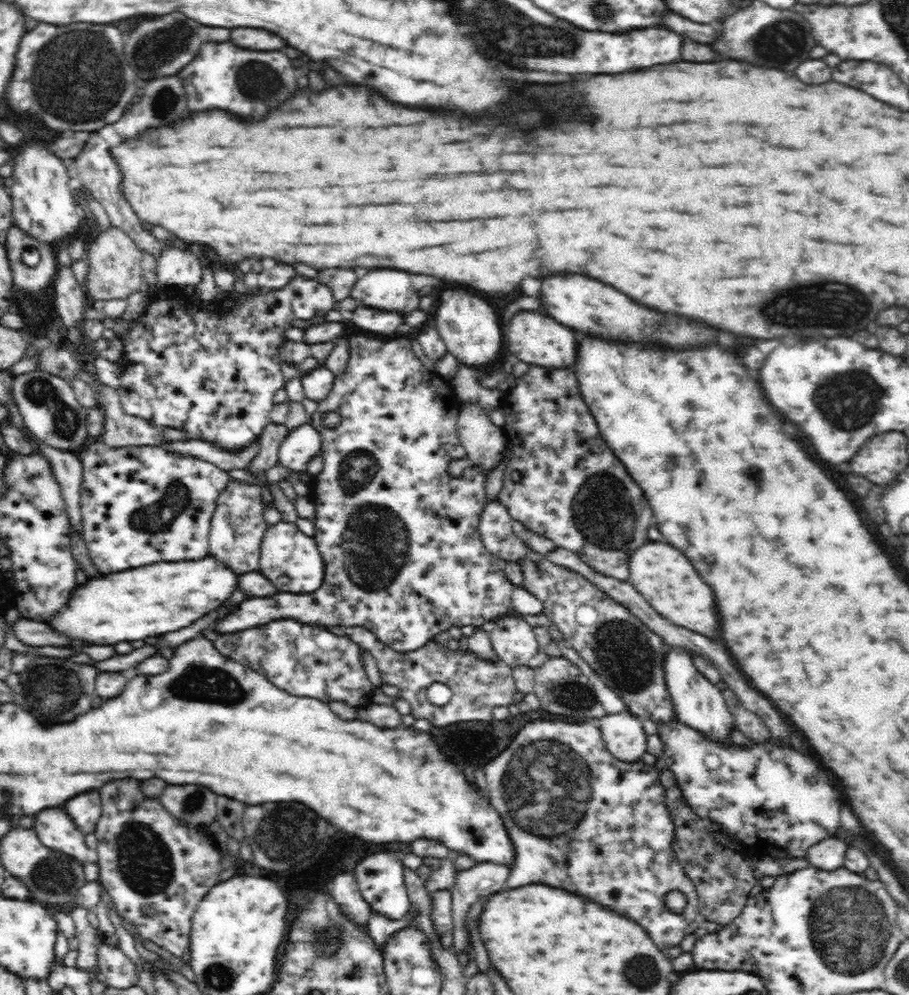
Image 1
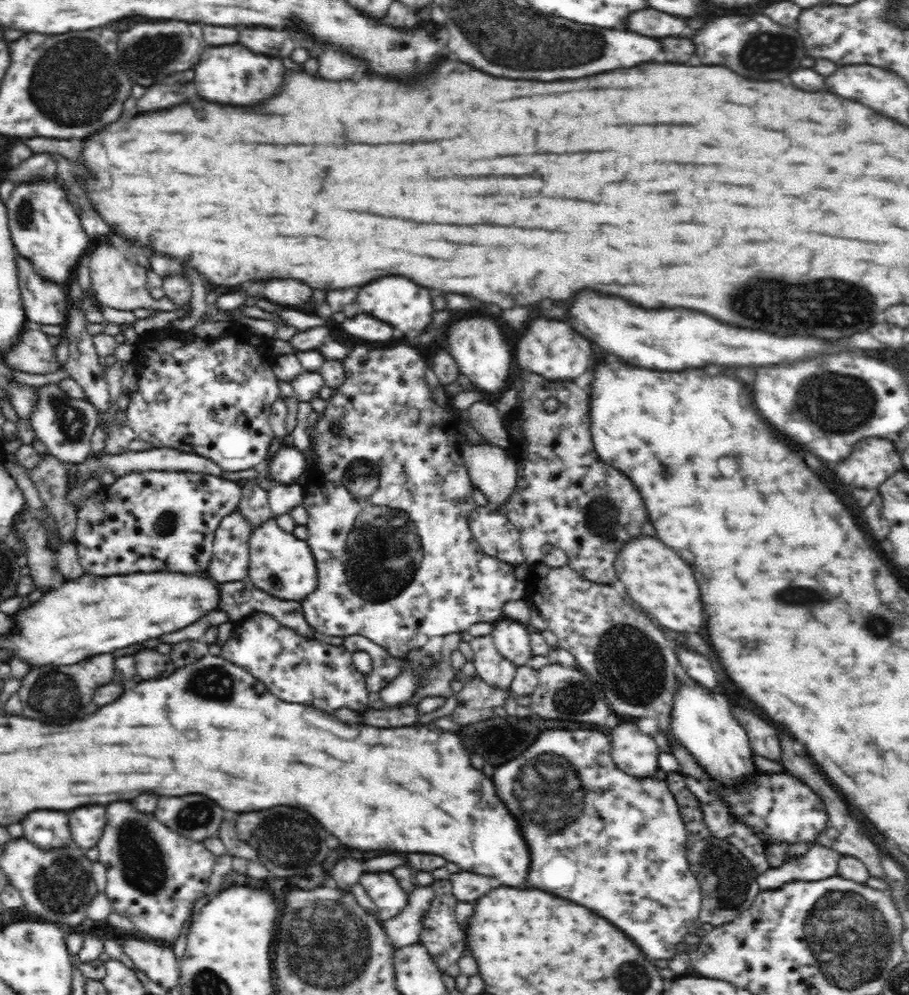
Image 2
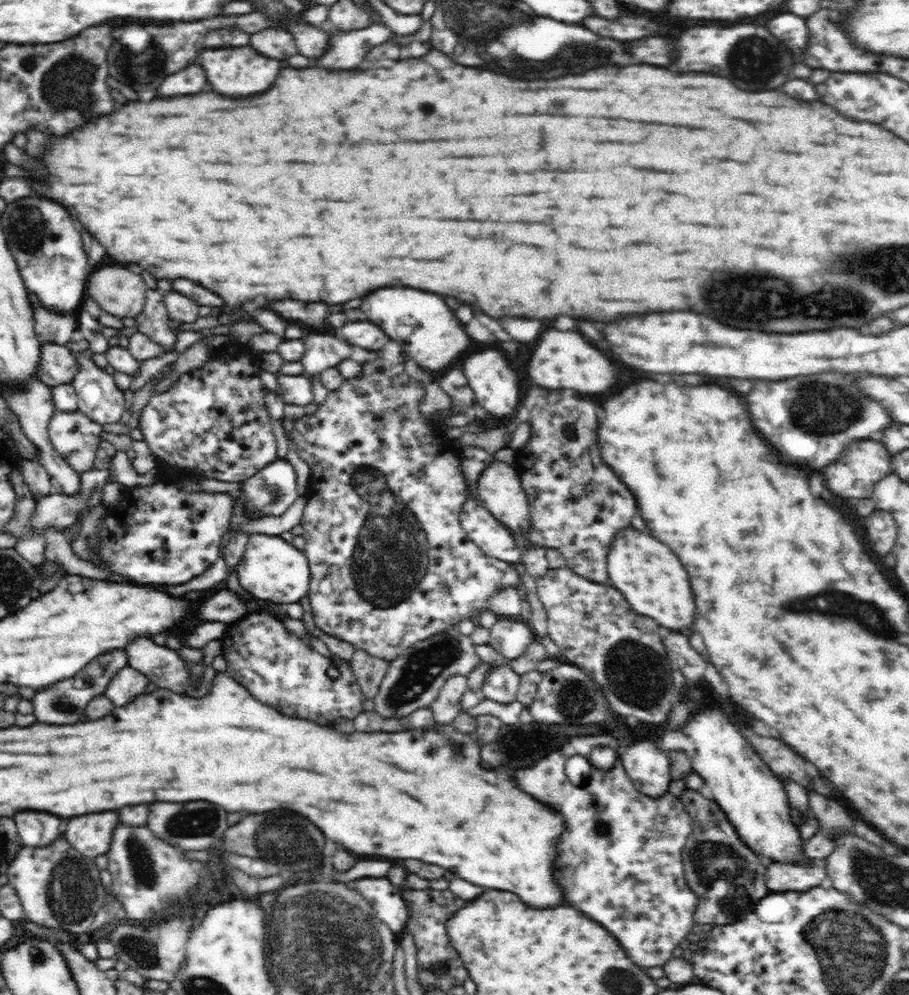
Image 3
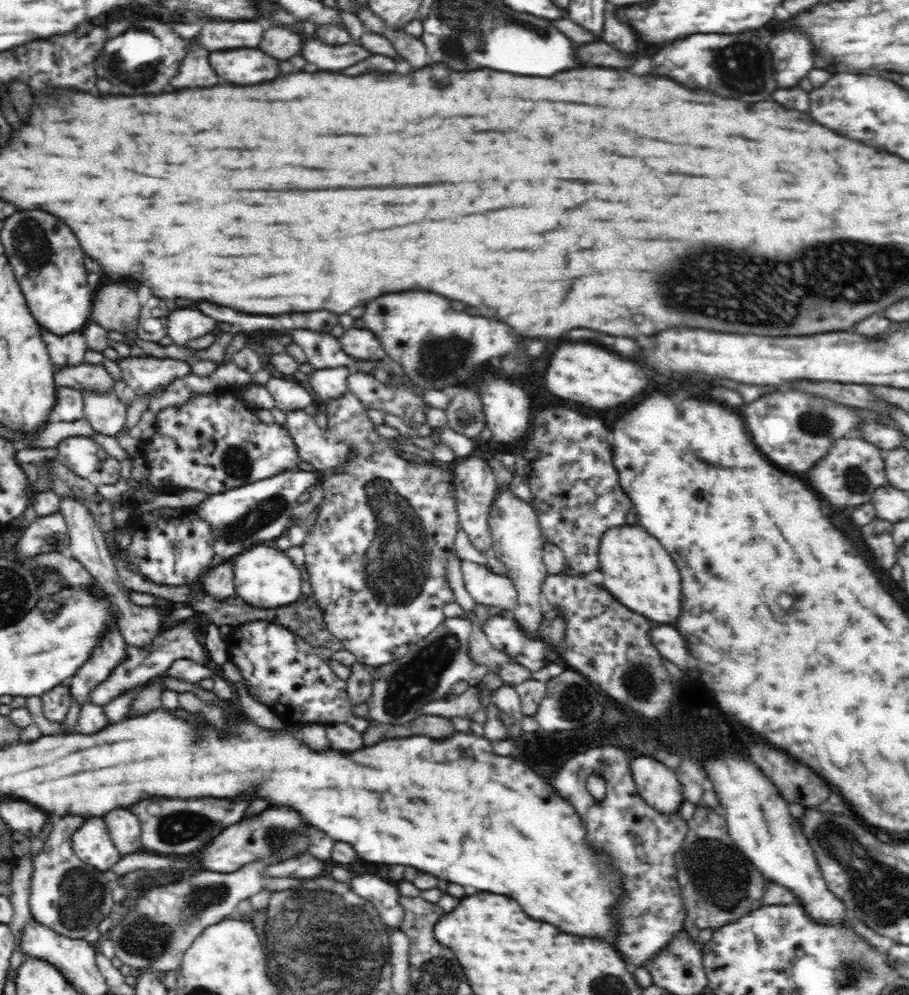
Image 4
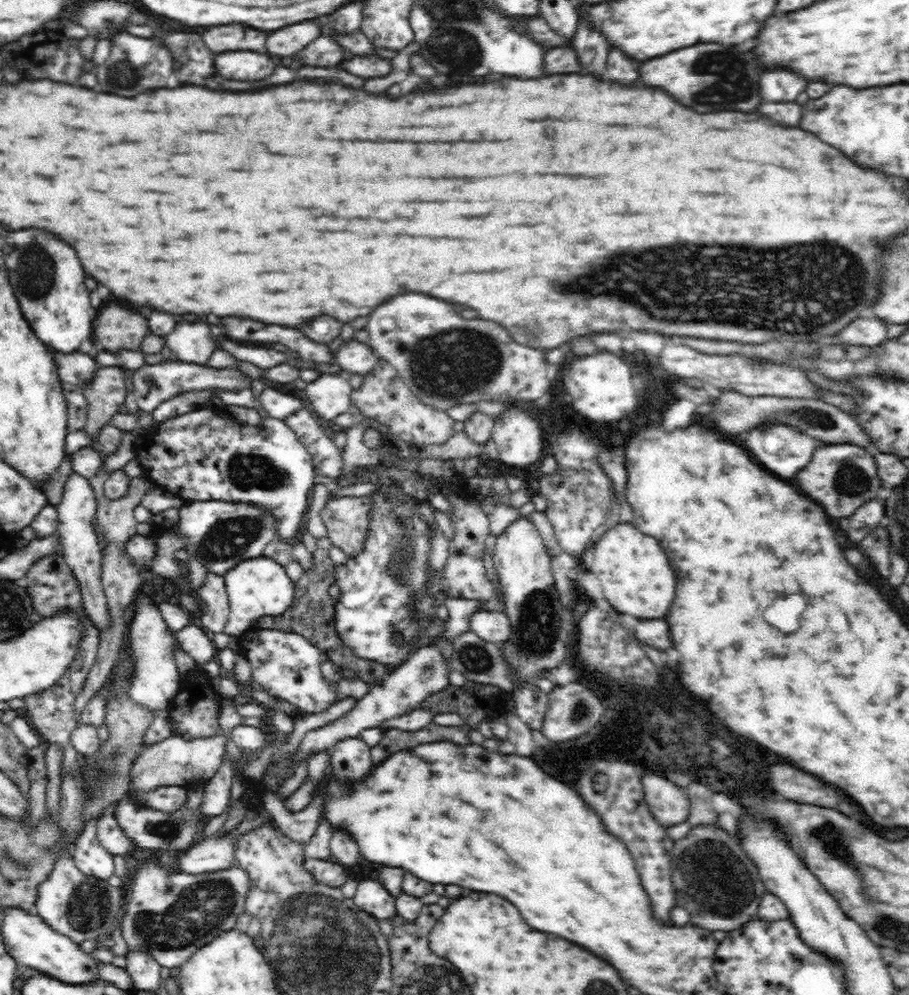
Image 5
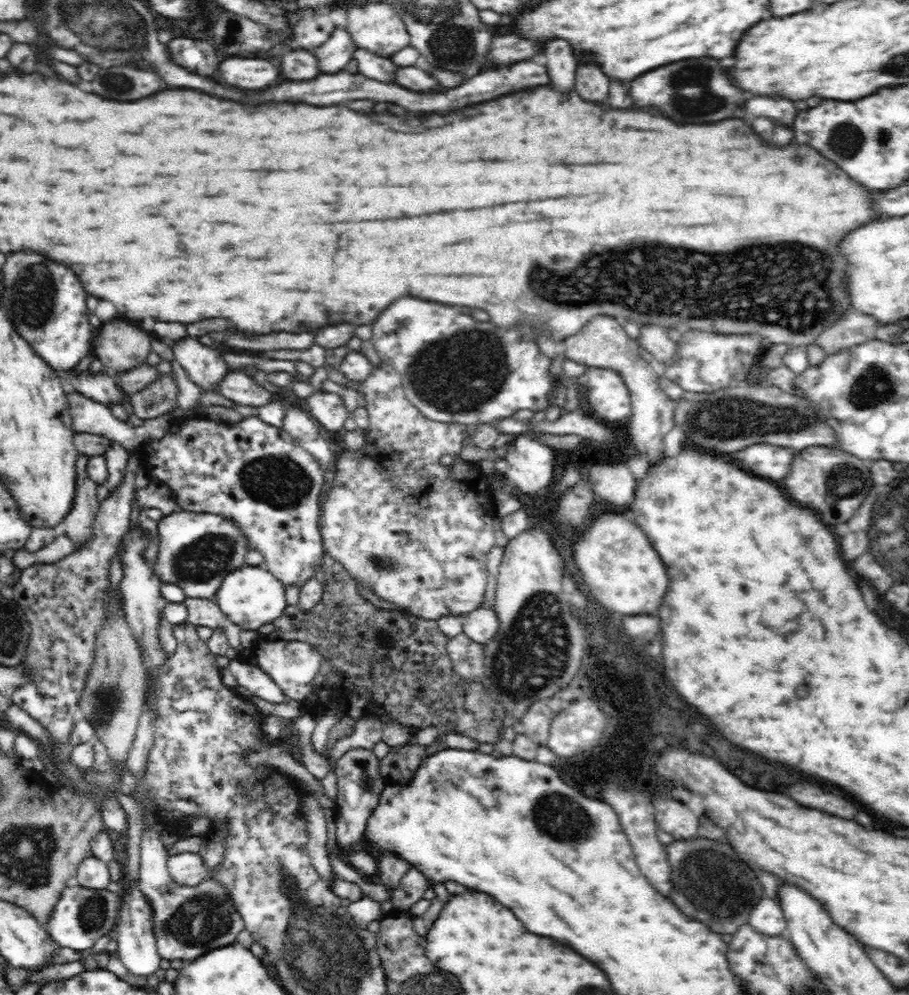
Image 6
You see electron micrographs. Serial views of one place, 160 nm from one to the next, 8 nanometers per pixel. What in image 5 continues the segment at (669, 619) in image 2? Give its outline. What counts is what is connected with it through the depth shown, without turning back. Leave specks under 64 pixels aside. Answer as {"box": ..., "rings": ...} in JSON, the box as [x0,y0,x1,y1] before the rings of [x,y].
{"box":[585,522,674,618],"rings":[[[629,522],[619,523],[612,529],[604,532],[604,536],[600,536],[600,540],[596,540],[594,548],[589,549],[588,556],[585,560],[592,560],[592,568],[588,568],[590,572],[596,574],[596,578],[602,584],[602,592],[604,598],[612,604],[614,610],[622,612],[622,614],[630,614],[636,618],[664,618],[668,614],[668,608],[672,604],[672,596],[674,596],[674,572],[670,568],[670,560],[666,558],[664,550],[660,548],[660,544],[652,538],[652,536],[644,536],[639,528]]]}

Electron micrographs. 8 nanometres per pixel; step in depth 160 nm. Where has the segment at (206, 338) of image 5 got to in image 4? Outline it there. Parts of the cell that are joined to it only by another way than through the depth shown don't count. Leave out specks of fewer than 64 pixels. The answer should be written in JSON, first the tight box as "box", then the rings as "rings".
{"box":[166,308,214,347],"rings":[[[180,308],[168,316],[166,328],[166,336],[174,344],[187,347],[192,339],[210,334],[214,330],[214,320],[198,310]]]}

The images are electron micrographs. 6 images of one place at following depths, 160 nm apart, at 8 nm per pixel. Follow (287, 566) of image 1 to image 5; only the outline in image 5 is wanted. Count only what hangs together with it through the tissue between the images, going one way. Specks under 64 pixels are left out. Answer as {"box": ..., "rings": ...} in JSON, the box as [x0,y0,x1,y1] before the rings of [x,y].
{"box":[223,557,295,638],"rings":[[[253,557],[252,560],[241,561],[223,578],[230,603],[229,619],[224,633],[232,638],[245,633],[261,616],[281,615],[295,600],[295,584],[286,575],[285,567],[269,557]]]}

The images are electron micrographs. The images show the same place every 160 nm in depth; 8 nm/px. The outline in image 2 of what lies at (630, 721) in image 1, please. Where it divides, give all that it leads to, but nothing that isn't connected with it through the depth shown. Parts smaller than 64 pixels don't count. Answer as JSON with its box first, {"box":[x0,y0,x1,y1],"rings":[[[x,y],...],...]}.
{"box":[611,724,660,777],"rings":[[[620,724],[612,730],[611,757],[618,768],[633,777],[654,777],[660,769],[660,747],[655,737],[644,734],[634,724]]]}

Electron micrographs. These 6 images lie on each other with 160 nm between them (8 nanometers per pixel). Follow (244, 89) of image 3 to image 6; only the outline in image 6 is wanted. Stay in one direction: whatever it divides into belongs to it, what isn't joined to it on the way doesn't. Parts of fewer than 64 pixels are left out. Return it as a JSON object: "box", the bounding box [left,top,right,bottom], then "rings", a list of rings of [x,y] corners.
{"box":[220,58,278,90],"rings":[[[228,58],[220,64],[222,78],[246,90],[258,90],[278,78],[278,68],[262,58]]]}

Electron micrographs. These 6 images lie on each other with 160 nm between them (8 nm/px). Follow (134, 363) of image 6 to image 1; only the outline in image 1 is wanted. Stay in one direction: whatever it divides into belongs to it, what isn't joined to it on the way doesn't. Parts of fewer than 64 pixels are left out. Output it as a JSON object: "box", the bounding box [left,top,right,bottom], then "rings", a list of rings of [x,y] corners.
{"box":[84,228,143,301],"rings":[[[108,228],[104,234],[98,234],[96,242],[86,247],[84,258],[87,265],[87,277],[84,284],[86,295],[91,301],[126,299],[142,291],[143,270],[141,267],[143,252],[128,234],[118,228]]]}

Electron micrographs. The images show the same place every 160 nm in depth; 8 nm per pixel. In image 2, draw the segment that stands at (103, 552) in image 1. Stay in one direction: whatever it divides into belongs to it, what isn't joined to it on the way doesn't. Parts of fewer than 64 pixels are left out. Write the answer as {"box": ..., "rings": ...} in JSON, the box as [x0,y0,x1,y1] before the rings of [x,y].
{"box":[74,469,242,576],"rings":[[[150,469],[142,473],[126,473],[110,488],[102,488],[77,510],[74,541],[78,561],[86,574],[93,576],[124,576],[128,573],[207,572],[213,558],[213,540],[221,520],[239,506],[242,490],[238,483],[209,476],[207,473],[164,472]]]}

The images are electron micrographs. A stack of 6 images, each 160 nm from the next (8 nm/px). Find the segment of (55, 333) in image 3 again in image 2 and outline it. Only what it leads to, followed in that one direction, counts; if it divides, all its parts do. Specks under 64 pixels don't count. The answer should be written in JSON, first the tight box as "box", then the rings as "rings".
{"box":[17,255,69,327],"rings":[[[17,255],[17,267],[21,297],[27,320],[37,326],[64,327],[69,314],[66,287],[42,279],[34,271],[32,263]]]}

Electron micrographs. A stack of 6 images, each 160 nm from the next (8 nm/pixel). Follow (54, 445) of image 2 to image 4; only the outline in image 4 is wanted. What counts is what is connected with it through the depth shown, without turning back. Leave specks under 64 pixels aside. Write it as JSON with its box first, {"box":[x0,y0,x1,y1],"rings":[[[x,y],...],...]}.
{"box":[57,436,99,478],"rings":[[[74,436],[60,442],[57,460],[72,473],[88,478],[99,466],[99,446],[92,438]]]}

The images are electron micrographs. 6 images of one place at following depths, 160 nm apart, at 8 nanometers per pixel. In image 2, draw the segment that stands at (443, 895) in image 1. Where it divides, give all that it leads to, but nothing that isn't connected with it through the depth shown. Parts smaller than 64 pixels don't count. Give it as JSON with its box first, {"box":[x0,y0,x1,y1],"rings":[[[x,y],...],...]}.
{"box":[419,894,465,976],"rings":[[[453,894],[436,896],[422,922],[419,944],[427,949],[442,976],[461,976],[458,960],[465,950],[464,930],[456,919],[459,900]]]}

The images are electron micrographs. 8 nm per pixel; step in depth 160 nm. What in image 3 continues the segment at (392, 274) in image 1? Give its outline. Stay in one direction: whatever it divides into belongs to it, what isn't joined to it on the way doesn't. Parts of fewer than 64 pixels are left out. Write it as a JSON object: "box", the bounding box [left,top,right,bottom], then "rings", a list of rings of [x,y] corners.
{"box":[360,288,476,378],"rings":[[[380,288],[362,300],[360,310],[364,312],[366,320],[374,322],[391,340],[399,342],[401,352],[407,358],[414,359],[435,378],[454,364],[460,364],[460,357],[476,344],[446,302],[432,292],[420,292],[414,288]]]}

